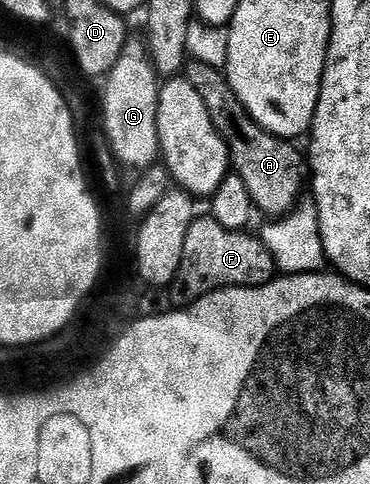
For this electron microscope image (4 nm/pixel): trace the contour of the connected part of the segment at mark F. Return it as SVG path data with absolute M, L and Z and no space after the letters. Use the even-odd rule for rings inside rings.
M199 215L185 235L185 251L181 255L181 267L171 280L172 306L186 307L200 301L205 295L218 289L253 289L256 285L268 285L276 280L277 270L273 255L263 245L258 236L250 237L250 232L229 231L221 227L210 215Z

